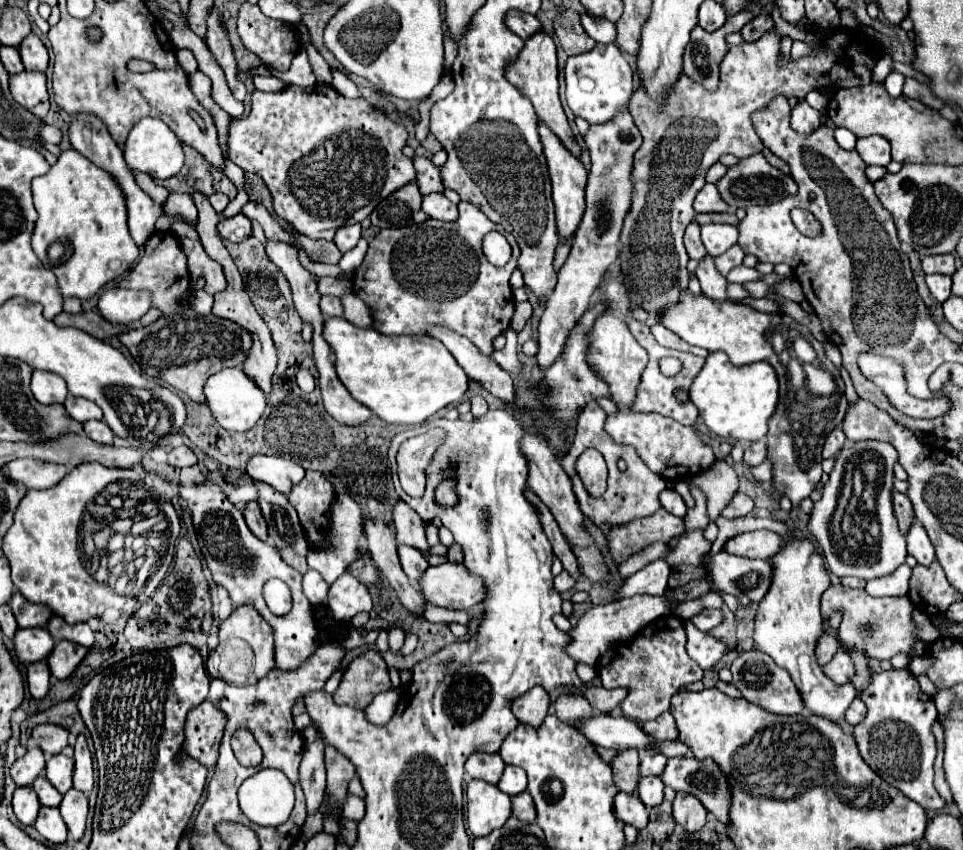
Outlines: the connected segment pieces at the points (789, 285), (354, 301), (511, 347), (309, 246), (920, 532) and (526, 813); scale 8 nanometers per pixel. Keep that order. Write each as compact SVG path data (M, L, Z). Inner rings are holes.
M782 281L782 283L776 283L772 287L776 289L776 293L780 293L782 297L786 297L790 301L796 301L796 303L804 301L804 293L802 293L802 287L798 281Z
M350 293L350 295L344 295L340 301L344 307L346 321L350 321L352 325L358 325L358 327L370 327L370 311L362 303L362 299L358 299L358 295Z
M508 329L506 333L506 347L502 351L494 351L492 359L504 369L504 371L520 371L520 361L516 355L516 331Z
M284 229L288 231L294 241L302 247L302 251L316 263L330 263L330 265L336 265L342 257L342 253L338 251L338 247L332 243L332 241L312 241L300 233L296 233L294 229Z
M914 523L906 535L908 555L912 555L920 565L930 565L934 561L934 547L920 523Z
M528 791L518 793L512 797L512 813L524 823L532 823L536 819L536 807L532 801L532 795Z

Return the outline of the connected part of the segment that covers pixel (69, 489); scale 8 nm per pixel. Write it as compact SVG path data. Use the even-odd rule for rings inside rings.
M100 463L74 467L58 485L44 491L28 491L14 513L14 523L4 537L4 555L12 567L14 587L32 603L42 603L66 623L82 623L100 617L110 605L114 591L90 577L78 547L78 530L86 503L92 503L110 483L140 482L134 468L110 469Z

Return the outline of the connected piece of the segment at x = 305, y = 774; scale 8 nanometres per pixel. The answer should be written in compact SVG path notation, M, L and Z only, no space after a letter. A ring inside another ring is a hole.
M322 737L316 743L304 747L304 759L300 765L300 785L308 801L308 815L318 813L324 789L326 789L326 769L324 769L324 743Z

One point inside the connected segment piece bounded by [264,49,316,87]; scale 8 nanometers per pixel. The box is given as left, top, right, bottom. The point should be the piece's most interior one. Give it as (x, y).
(300, 73)

